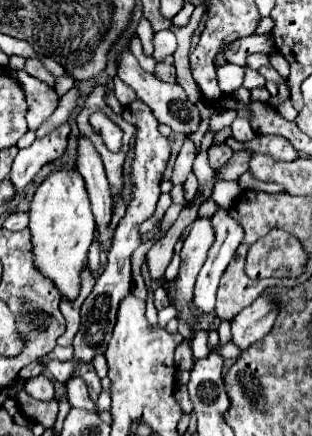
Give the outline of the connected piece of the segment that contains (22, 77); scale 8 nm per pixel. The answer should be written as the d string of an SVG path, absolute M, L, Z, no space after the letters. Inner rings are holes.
M25 68L17 70L17 80L23 86L23 90L27 94L27 102L29 102L29 112L27 112L29 130L35 132L57 108L59 96L57 96L55 88L51 88L45 82L29 76Z

